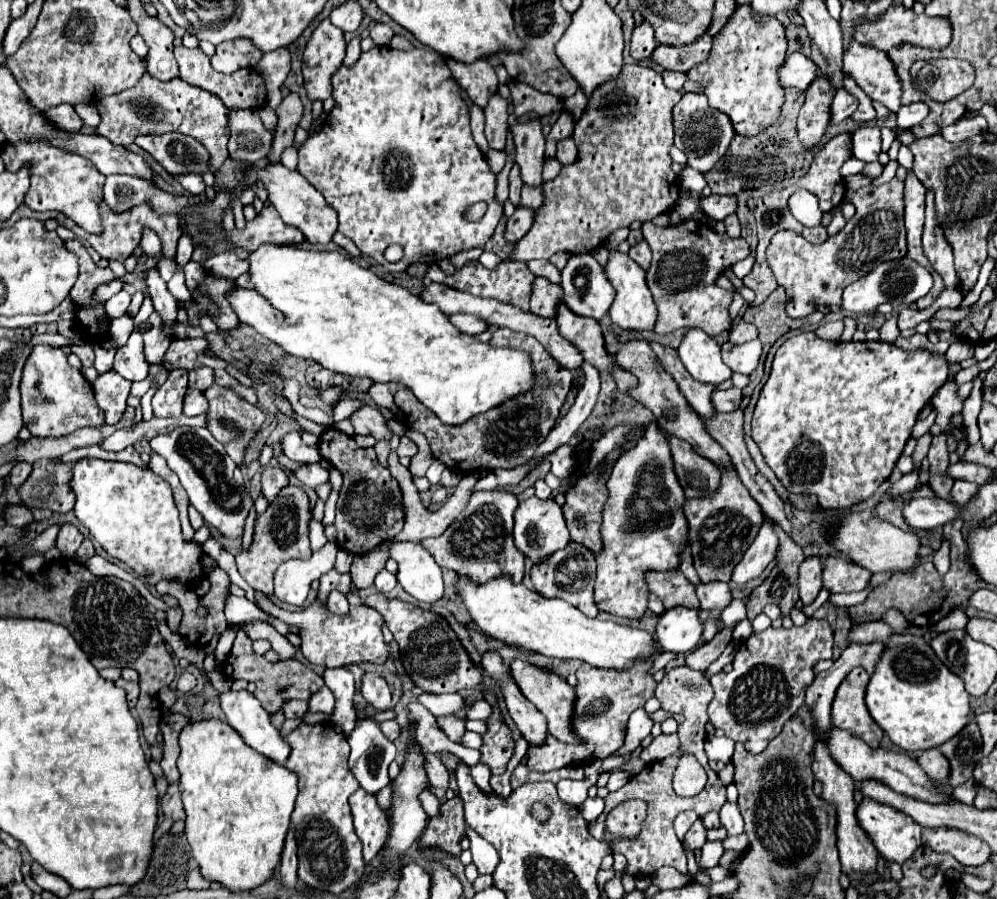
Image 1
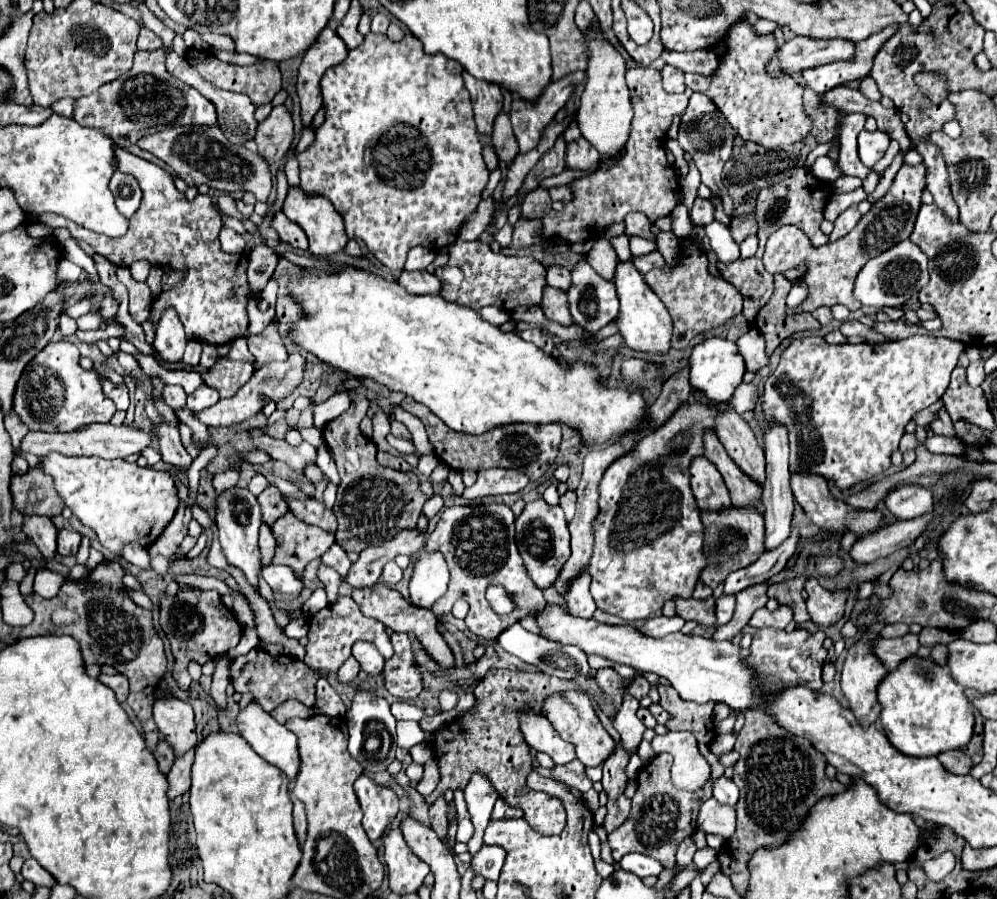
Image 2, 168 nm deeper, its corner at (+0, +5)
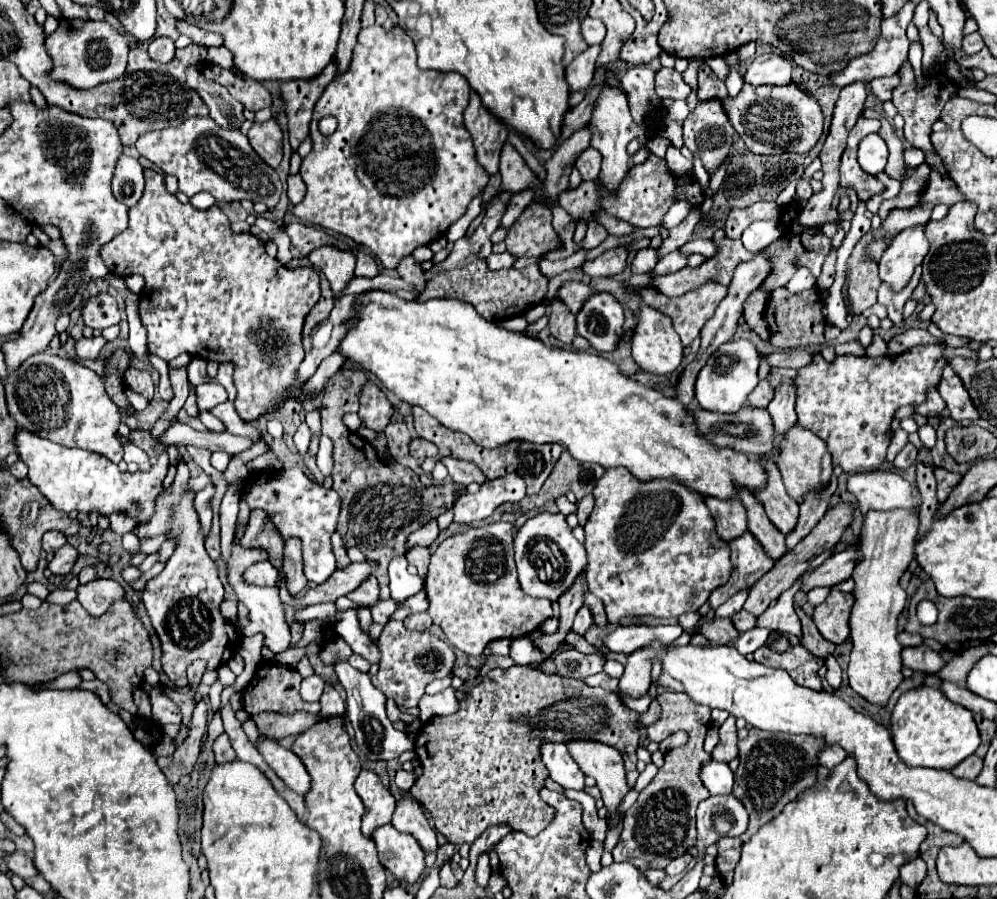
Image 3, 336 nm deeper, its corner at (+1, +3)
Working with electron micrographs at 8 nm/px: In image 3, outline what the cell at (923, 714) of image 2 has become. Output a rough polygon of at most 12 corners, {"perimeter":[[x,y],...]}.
{"perimeter":[[912,688],[890,714],[908,766],[950,770],[980,746],[972,712]]}

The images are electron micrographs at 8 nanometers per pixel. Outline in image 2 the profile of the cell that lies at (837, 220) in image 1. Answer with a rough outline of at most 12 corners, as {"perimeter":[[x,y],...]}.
{"perimeter":[[857,206],[847,210],[835,220],[829,242],[843,238],[859,222]]}

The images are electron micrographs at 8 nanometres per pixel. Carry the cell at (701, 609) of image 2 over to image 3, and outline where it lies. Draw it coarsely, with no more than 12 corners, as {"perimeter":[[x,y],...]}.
{"perimeter":[[700,618],[696,630],[712,644],[738,636],[730,618]]}

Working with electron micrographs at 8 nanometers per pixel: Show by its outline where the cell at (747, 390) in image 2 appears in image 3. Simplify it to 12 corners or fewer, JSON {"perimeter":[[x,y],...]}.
{"perimeter":[[762,380],[748,396],[748,406],[766,408],[774,396],[768,380]]}

